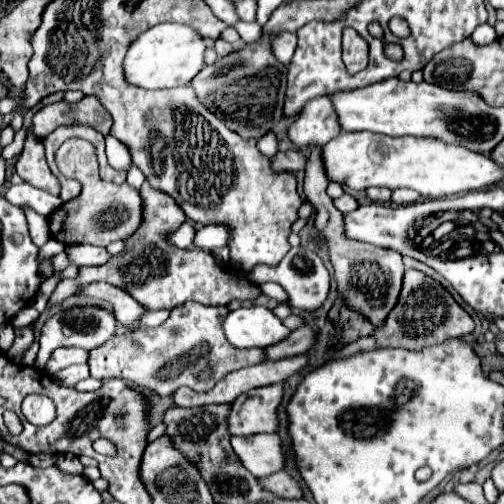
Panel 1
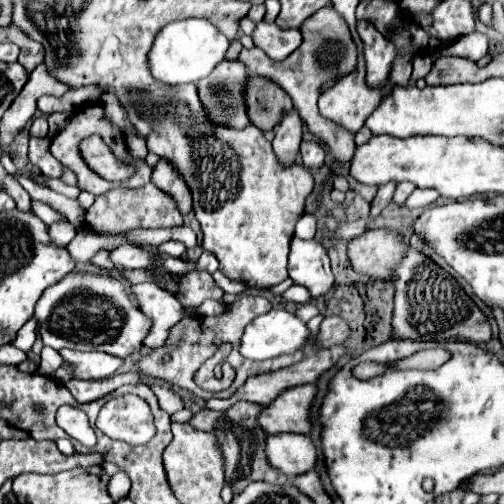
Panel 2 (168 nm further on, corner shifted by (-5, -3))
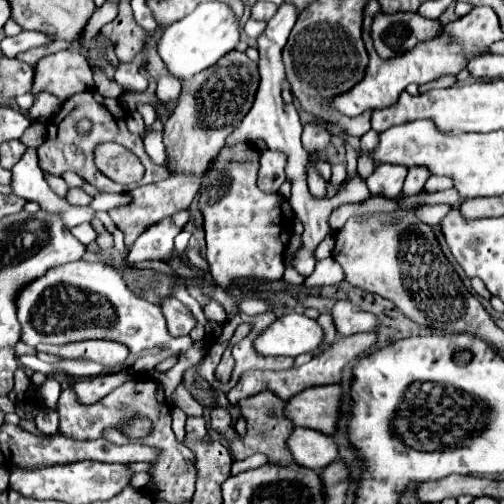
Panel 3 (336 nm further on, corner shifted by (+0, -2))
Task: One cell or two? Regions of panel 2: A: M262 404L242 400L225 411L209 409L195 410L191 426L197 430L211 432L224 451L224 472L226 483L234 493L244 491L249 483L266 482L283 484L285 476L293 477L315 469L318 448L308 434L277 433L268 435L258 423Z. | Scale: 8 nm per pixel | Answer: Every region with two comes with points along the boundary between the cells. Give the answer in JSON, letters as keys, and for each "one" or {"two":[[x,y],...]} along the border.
{"A":{"two":[[267,434],[265,436],[265,459],[277,470],[286,474]]}}

